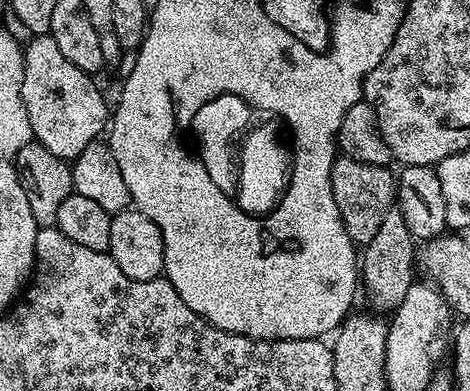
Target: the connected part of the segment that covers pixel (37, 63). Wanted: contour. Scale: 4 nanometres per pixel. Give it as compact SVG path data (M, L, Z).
M51 34L35 36L24 47L22 101L26 105L26 117L30 117L33 140L46 145L54 157L74 161L86 145L97 142L105 134L110 123L110 103L96 88L96 81L64 56Z

